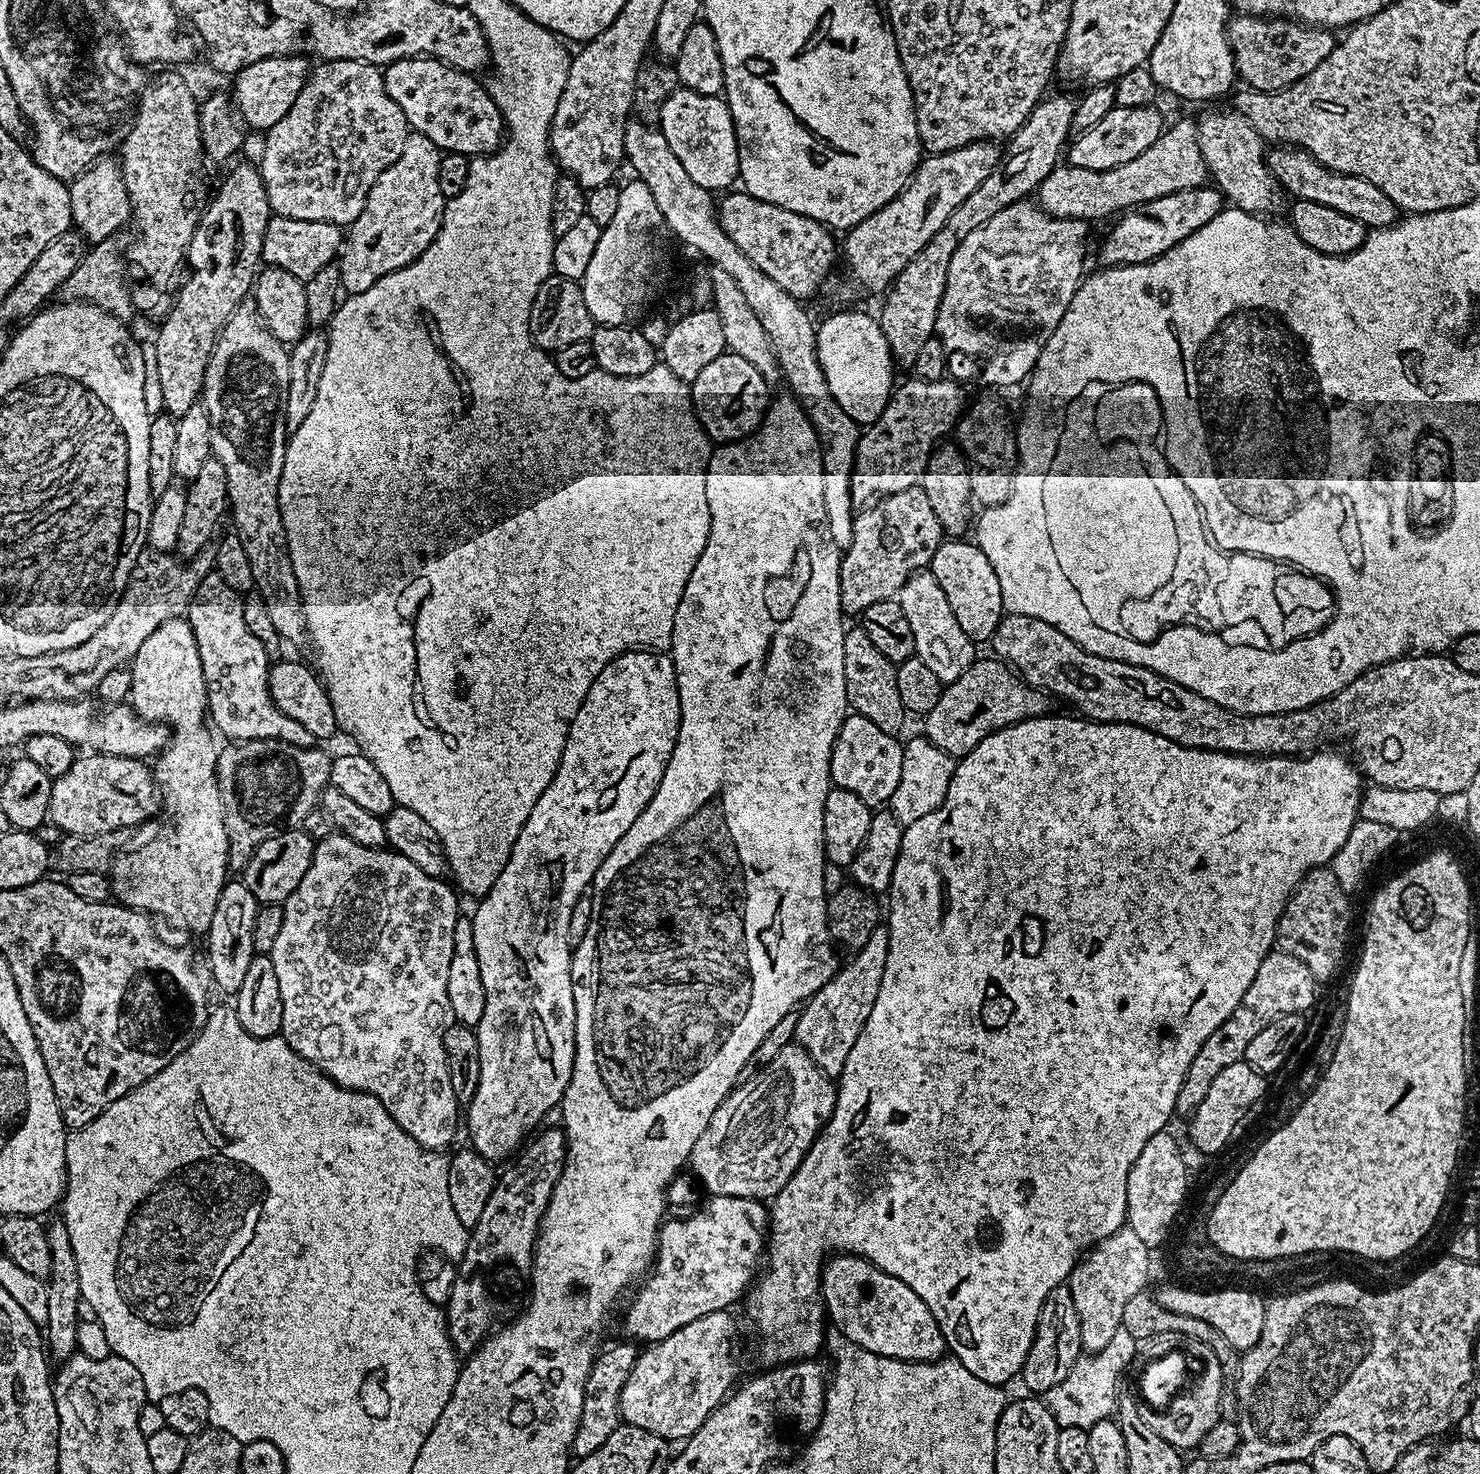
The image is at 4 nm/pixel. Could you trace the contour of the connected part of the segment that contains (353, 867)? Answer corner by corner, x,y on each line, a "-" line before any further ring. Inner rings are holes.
331,834
315,841
312,850
310,870
298,882
298,890
284,899
282,914
282,930
274,942
274,950
270,953
274,962
274,974
278,978
278,991
282,993
282,1026
279,1035
302,1057
310,1061
315,1068
332,1077
332,1081
344,1088
352,1088
356,1092
368,1092
424,1148
444,1150
444,1147
456,1136
456,1111
458,1105
454,1098
454,1086
450,1086
450,1070
446,1066
444,1050
444,1029
450,1023
450,998
446,998
446,977
450,974
450,954
454,954
454,926
458,909
456,909
457,893
444,885
439,876
426,874
426,870
418,870
410,858
401,852
393,852
387,847
371,848
358,846
358,842
350,842
343,834

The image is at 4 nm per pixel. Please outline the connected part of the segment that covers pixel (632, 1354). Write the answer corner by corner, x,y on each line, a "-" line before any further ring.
623,1342
613,1348
605,1347
597,1355
596,1364
590,1370
588,1381
584,1387
582,1398
581,1417
578,1418
578,1428
574,1430
574,1442
572,1443
571,1455
579,1458
586,1454
594,1454
610,1434
622,1423
620,1418
620,1395
622,1386
626,1386
626,1378
630,1378
630,1370
634,1370
634,1362
638,1355
635,1343

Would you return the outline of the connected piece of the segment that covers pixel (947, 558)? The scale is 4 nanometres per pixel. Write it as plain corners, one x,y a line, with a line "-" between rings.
948,538
938,546
930,565
932,577
942,586
942,594
946,594
946,602
950,602
950,610
954,610
954,619
966,633
966,638
974,642
991,641
998,630
1000,621
1004,619
1004,603
1002,602
1002,586
998,586
998,574
994,574
994,566
990,566
990,558
982,554
975,542
964,538

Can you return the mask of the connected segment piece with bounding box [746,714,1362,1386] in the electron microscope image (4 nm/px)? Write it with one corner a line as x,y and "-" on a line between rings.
1052,715
1035,716
999,728
997,732
982,738
982,742
974,746
974,750
970,750
955,761
953,777
950,778
944,804
903,829
901,850
898,852
890,887
892,897
889,898
888,904
886,900
886,927
890,946
886,954
886,966
882,970
882,986
878,986
878,998
874,998
874,1010
870,1010
870,1018
866,1018
866,1026
862,1026
858,1042
850,1046
846,1066
842,1066
840,1071
836,1084
836,1108
830,1114
830,1118
825,1120
824,1127
816,1135
816,1140
802,1158
790,1182
782,1186
779,1194
771,1197
770,1223
766,1237
766,1267
757,1275
746,1293
748,1316
756,1323
757,1334
762,1339
769,1340
769,1350
776,1352
774,1358
776,1364
815,1357
816,1351
823,1346
826,1313
824,1297
820,1295
820,1273
826,1263
826,1257
837,1252
860,1256
863,1260
869,1260
884,1269
886,1274
906,1282
906,1286
910,1286
910,1290
914,1290
914,1294
918,1294
918,1298
922,1298
922,1302
930,1306
930,1314
934,1314
946,1338
947,1351
959,1360
962,1366
966,1366
966,1370
970,1370
974,1378
982,1378
982,1382
990,1382
997,1386
1007,1385
1007,1380
1015,1381
1019,1377
1020,1368
1026,1362
1030,1342
1034,1342
1034,1330
1038,1326
1038,1314
1042,1310
1042,1302
1046,1302
1046,1294
1050,1294
1054,1286
1067,1281
1069,1274
1076,1269
1078,1261
1099,1240
1105,1240
1119,1228
1125,1227
1128,1219
1126,1178
1130,1178
1130,1166
1134,1166
1134,1158
1142,1154
1142,1146
1146,1146
1146,1142
1150,1142
1154,1134
1169,1127
1168,1119
1173,1119
1178,1090
1182,1090
1182,1082
1186,1078
1186,1070
1190,1070
1190,1062
1194,1062
1194,1054
1198,1054
1198,1050
1202,1050
1202,1042
1206,1042
1206,1038
1210,1038
1210,1034
1214,1034
1214,1030
1218,1030
1218,1026
1222,1026
1222,1022
1234,1014
1235,1007
1242,1002
1242,996
1249,989
1250,982
1254,982
1262,960
1273,951
1280,915
1286,902
1299,886
1300,879
1313,868
1325,867
1338,854
1360,815
1362,776
1347,755
1344,757
1336,752
1317,750
1299,758
1237,756
1235,752
1211,752
1205,748
1187,748
1178,742
1170,742
1170,738
1162,738
1133,724
1098,724
1094,720
1077,718
1075,715
1072,715
1073,717

